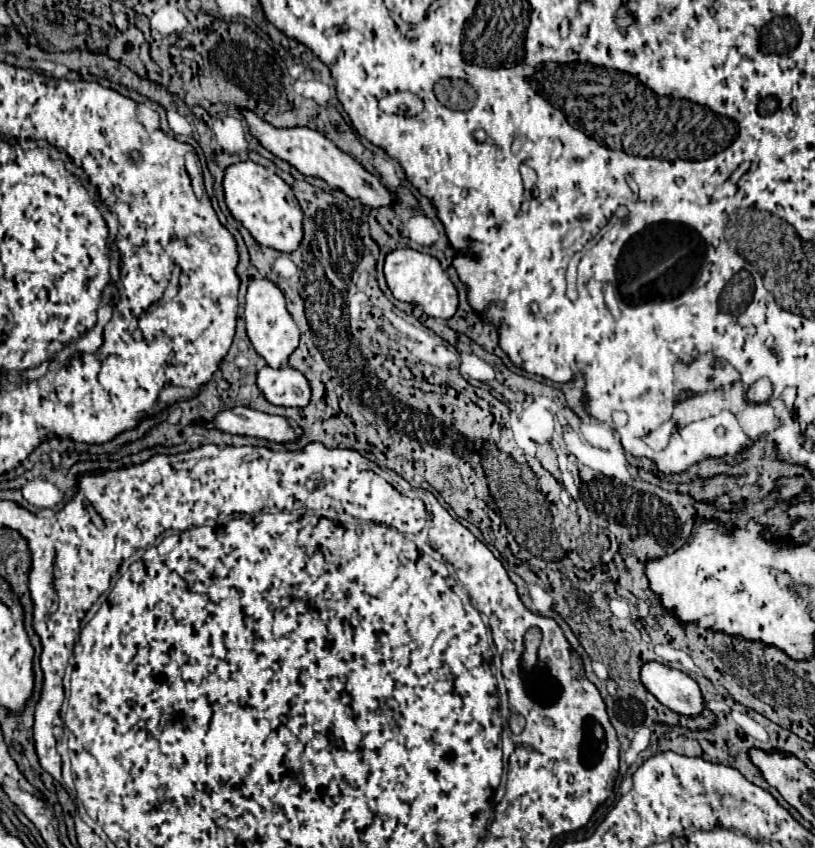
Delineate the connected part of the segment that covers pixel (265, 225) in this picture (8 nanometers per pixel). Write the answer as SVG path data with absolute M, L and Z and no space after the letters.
M251 160L233 164L225 172L223 190L233 218L239 220L261 246L275 248L279 252L295 252L301 246L303 210L291 186L275 172L269 172L265 166L255 164Z

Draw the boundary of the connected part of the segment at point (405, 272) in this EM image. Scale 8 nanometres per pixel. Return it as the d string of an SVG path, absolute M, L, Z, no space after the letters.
M411 248L395 250L385 256L385 278L387 278L389 290L393 292L393 296L397 300L417 302L423 306L427 316L439 318L445 322L455 316L457 306L459 306L459 294L457 294L449 274L439 264L437 258L423 254L423 252L417 252L417 250L411 250Z

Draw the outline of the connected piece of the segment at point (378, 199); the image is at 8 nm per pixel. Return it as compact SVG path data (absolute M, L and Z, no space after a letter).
M243 110L243 116L249 124L251 134L275 156L279 156L281 160L289 162L291 166L295 166L301 174L305 176L319 176L323 178L331 188L345 192L349 198L359 198L363 204L371 206L371 208L391 208L395 204L395 196L391 190L387 190L383 186L383 182L367 172L351 154L345 154L343 150L339 150L331 140L327 140L321 132L311 130L311 128L273 128L271 124L267 124L265 120L259 120L253 112Z

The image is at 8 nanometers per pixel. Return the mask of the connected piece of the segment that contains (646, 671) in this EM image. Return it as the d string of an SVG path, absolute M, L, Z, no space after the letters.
M647 662L641 668L641 682L663 706L681 716L693 718L703 712L705 700L699 684L687 678L691 676L659 662Z

